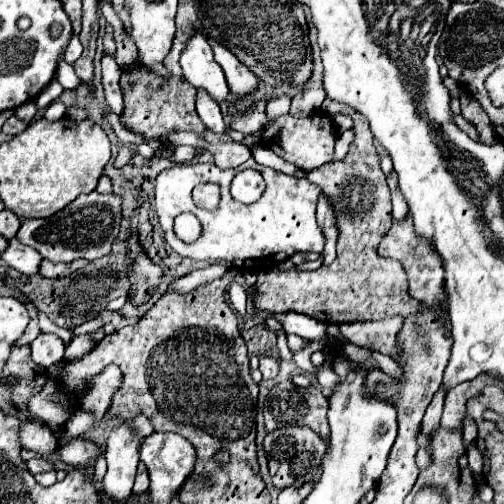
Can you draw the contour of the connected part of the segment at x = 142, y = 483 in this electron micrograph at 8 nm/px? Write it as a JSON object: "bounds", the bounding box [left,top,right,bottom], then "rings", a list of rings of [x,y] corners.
{"bounds":[134,462,150,496],"rings":[[[140,462],[138,464],[138,474],[136,474],[136,484],[134,484],[134,494],[138,496],[138,494],[144,494],[146,490],[148,490],[148,484],[150,484],[150,480],[148,480],[148,470],[146,470],[146,466]]]}

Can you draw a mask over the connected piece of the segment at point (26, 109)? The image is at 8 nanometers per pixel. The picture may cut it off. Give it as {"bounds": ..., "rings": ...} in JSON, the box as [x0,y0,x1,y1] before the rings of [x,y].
{"bounds":[16,102,36,124],"rings":[[[26,102],[24,106],[20,106],[18,110],[16,110],[16,116],[18,118],[22,118],[26,124],[30,124],[32,120],[34,120],[34,116],[36,116],[36,104],[34,102]]]}

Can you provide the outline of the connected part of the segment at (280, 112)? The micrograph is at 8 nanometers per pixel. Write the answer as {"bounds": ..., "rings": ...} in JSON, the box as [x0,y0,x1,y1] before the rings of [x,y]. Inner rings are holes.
{"bounds":[266,96,291,119],"rings":[[[283,96],[270,100],[266,107],[266,114],[270,119],[276,119],[289,113],[291,99],[289,96]]]}

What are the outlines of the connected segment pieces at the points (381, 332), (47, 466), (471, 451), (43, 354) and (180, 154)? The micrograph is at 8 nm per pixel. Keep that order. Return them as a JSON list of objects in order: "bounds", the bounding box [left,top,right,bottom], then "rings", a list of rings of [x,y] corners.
[{"bounds":[340,318,402,356],"rings":[[[388,318],[380,322],[352,322],[340,324],[340,334],[356,346],[374,344],[374,350],[396,356],[396,334],[402,328],[402,318]]]},{"bounds":[26,458,56,474],"rings":[[[32,458],[32,460],[26,462],[26,466],[28,466],[28,470],[30,470],[32,474],[46,472],[46,470],[56,470],[54,464],[52,464],[50,460],[46,460],[46,458]]]},{"bounds":[468,446,482,474],"rings":[[[476,446],[468,448],[468,466],[474,474],[480,474],[480,470],[482,470],[482,454]]]},{"bounds":[30,332,64,368],"rings":[[[40,332],[38,338],[30,344],[32,348],[32,360],[44,368],[56,364],[60,358],[64,358],[64,342],[56,334]]]},{"bounds":[172,146,196,163],"rings":[[[178,146],[175,150],[172,160],[178,163],[191,161],[196,157],[196,150],[191,146]]]}]

